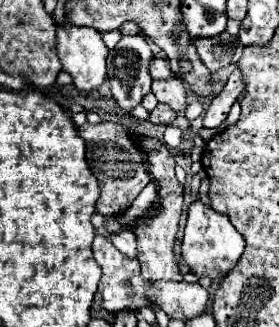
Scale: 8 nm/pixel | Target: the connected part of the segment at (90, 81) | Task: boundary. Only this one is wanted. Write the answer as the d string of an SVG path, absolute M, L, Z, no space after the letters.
M66 19L62 25L56 25L56 53L62 61L64 71L72 75L74 85L80 91L92 91L92 89L98 89L104 83L108 47L104 45L104 41L102 41L102 37L96 29L76 27Z

